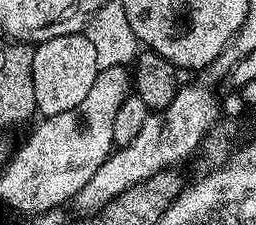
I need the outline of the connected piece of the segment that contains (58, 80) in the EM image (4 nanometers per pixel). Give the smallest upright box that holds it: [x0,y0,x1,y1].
[33,33,99,117]

